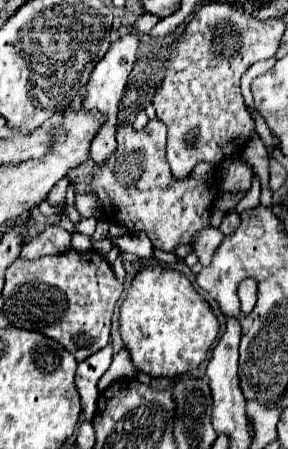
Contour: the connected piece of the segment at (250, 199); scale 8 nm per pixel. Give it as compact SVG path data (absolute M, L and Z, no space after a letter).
M253 177L253 187L251 191L247 191L247 195L237 203L237 211L243 211L243 209L253 209L259 205L259 195L261 195L261 183L257 177Z

